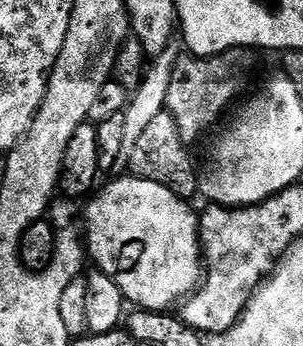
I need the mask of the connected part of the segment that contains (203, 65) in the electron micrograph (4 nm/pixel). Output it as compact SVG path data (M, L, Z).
M235 47L232 51L224 51L218 55L202 57L182 54L174 67L170 89L167 91L165 110L175 117L175 125L179 125L179 137L187 145L209 131L217 123L217 118L233 103L233 98L241 91L245 78L253 71L257 59L248 47Z

